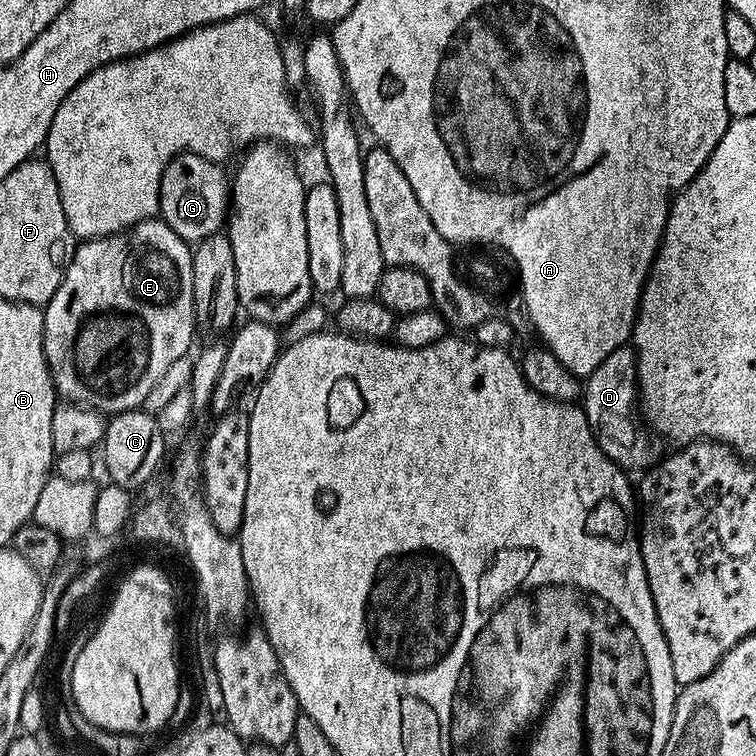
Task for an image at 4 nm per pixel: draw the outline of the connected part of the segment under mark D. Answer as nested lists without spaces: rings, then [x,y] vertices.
[[[631,347],[614,350],[613,354],[584,378],[580,404],[587,416],[588,429],[594,434],[599,449],[615,464],[625,470],[640,472],[659,459],[660,454],[650,447],[649,442],[638,438],[635,424],[627,422],[627,417],[632,412],[635,413],[638,404],[636,356]]]

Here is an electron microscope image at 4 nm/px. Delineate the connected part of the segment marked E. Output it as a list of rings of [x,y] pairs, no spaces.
[[[160,218],[143,220],[141,224],[133,224],[132,227],[124,229],[122,232],[116,232],[112,236],[100,236],[96,240],[85,240],[77,247],[76,253],[73,254],[72,261],[68,264],[66,274],[62,278],[62,282],[58,286],[54,298],[50,298],[50,302],[43,305],[42,311],[44,313],[44,353],[46,354],[46,362],[48,363],[48,372],[52,376],[52,384],[56,387],[57,397],[86,408],[95,408],[96,411],[101,414],[115,414],[139,409],[141,405],[143,405],[140,403],[155,390],[156,383],[187,354],[188,347],[192,344],[192,331],[197,331],[198,328],[196,323],[196,311],[194,310],[194,290],[192,289],[192,248],[190,247],[189,241],[183,240],[178,234],[174,234],[174,230],[170,230],[170,226],[165,224],[163,219]]]

